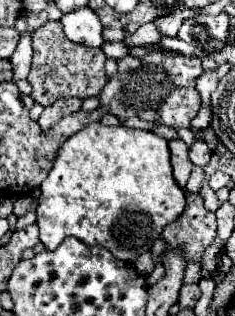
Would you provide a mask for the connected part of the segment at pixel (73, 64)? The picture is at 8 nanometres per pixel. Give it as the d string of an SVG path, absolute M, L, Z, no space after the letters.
M48 21L32 35L32 49L34 57L28 75L28 83L32 85L30 97L34 99L34 103L42 107L48 107L62 97L78 97L78 99L96 97L108 81L108 75L104 71L106 55L102 53L102 49L68 41L58 21Z

